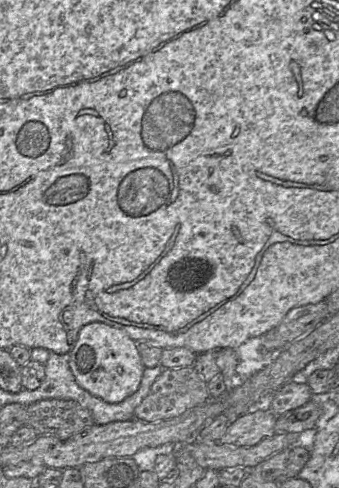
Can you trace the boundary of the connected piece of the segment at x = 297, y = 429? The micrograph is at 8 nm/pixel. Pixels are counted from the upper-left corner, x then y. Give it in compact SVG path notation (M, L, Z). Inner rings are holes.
M309 401L304 406L277 417L275 434L293 433L299 436L307 430L317 431L317 422L321 413L320 406L313 401Z

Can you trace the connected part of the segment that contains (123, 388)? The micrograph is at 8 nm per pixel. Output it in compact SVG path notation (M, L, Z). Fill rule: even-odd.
M103 322L83 326L69 356L70 369L77 383L93 396L112 404L120 403L138 391L146 368L137 343L124 330Z

